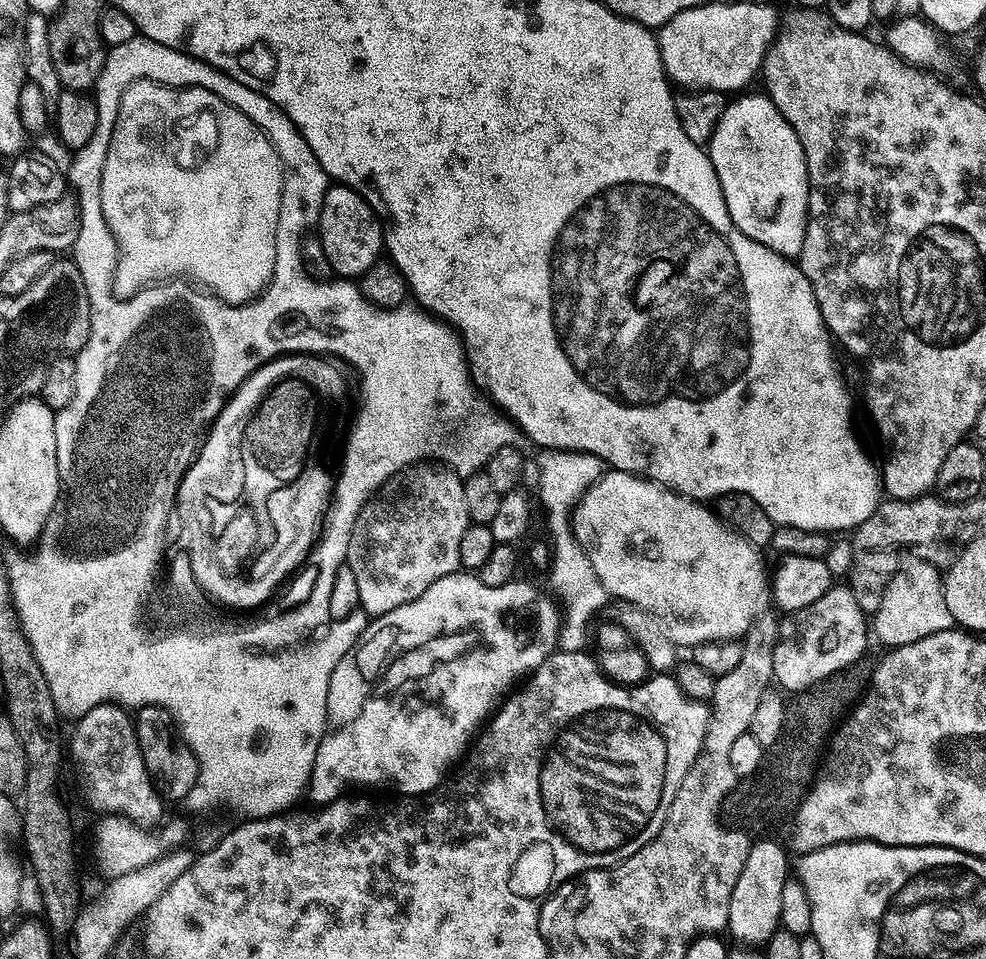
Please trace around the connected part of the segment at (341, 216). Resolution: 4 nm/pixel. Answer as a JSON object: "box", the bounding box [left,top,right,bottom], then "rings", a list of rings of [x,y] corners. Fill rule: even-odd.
{"box":[318,183,382,278],"rings":[[[333,183],[329,187],[326,198],[322,202],[318,227],[320,227],[319,242],[326,250],[326,258],[337,277],[359,278],[364,275],[366,270],[370,270],[370,266],[374,266],[381,259],[382,249],[376,245],[376,231],[382,227],[382,221],[375,210],[353,188],[347,188],[344,184],[337,183]]]}

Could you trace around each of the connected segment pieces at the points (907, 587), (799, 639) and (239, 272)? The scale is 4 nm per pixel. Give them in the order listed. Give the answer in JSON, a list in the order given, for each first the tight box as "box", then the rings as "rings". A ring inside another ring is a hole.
[{"box":[872,560,955,649],"rings":[[[916,560],[901,565],[890,577],[885,588],[880,608],[872,616],[873,635],[893,649],[898,645],[909,645],[919,638],[929,637],[932,633],[955,627],[955,620],[946,606],[941,573],[928,562]]]},{"box":[774,586,870,694],"rings":[[[833,586],[818,598],[797,612],[789,612],[780,620],[778,642],[774,646],[775,683],[785,693],[795,694],[809,688],[838,670],[861,659],[868,648],[870,624],[866,615],[854,600],[848,586]],[[788,691],[788,692],[787,692]]]},{"box":[101,84,286,304],"rings":[[[156,84],[141,85],[134,87],[129,91],[131,97],[142,96],[142,104],[132,101],[131,97],[125,96],[120,100],[118,106],[118,114],[114,122],[114,130],[110,138],[110,146],[106,154],[106,166],[102,170],[102,194],[101,206],[102,214],[106,218],[106,222],[110,226],[110,230],[116,235],[117,250],[121,257],[126,256],[148,256],[148,268],[144,268],[140,272],[140,276],[144,282],[160,282],[165,278],[171,277],[173,274],[184,274],[180,272],[205,272],[208,275],[207,287],[211,289],[215,295],[219,296],[225,304],[246,304],[249,300],[258,296],[261,290],[267,288],[268,281],[272,278],[272,271],[274,270],[274,262],[276,261],[276,223],[278,223],[278,214],[280,213],[280,202],[282,198],[282,190],[284,189],[284,177],[286,169],[280,159],[280,155],[276,152],[276,145],[268,139],[268,136],[261,131],[260,127],[252,124],[250,120],[244,120],[244,116],[236,116],[236,112],[232,112],[232,108],[224,108],[224,104],[220,104],[220,100],[216,100],[216,96],[208,96],[208,92],[168,92],[168,88],[156,88]]]}]

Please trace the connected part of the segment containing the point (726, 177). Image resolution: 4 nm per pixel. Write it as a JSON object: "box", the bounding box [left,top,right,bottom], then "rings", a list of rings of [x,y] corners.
{"box":[706,94,808,258],"rings":[[[748,94],[737,95],[725,103],[724,113],[722,118],[718,118],[718,126],[706,145],[706,151],[712,160],[714,170],[718,174],[720,193],[726,198],[726,210],[730,214],[732,224],[738,226],[738,230],[742,230],[742,234],[746,234],[754,242],[774,250],[780,256],[796,258],[799,257],[802,250],[802,242],[806,238],[806,226],[808,225],[808,167],[806,166],[806,154],[802,150],[802,142],[798,142],[798,134],[794,134],[794,126],[790,126],[790,122],[786,122],[786,118],[782,118],[778,106],[774,106],[774,102],[770,97],[766,94],[760,94],[760,96],[744,95]]]}

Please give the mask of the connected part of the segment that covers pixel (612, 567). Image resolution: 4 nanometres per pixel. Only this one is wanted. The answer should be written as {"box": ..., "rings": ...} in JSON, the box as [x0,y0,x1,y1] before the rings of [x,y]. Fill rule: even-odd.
{"box":[570,470,770,646],"rings":[[[615,470],[605,471],[600,479],[595,480],[584,495],[577,500],[576,505],[571,510],[570,519],[572,521],[572,533],[576,535],[576,541],[586,550],[586,558],[590,558],[590,566],[594,566],[594,574],[602,582],[602,586],[607,590],[609,597],[626,604],[637,604],[643,612],[649,612],[652,616],[657,616],[661,624],[668,632],[670,639],[678,646],[691,646],[701,644],[710,640],[734,640],[743,637],[760,615],[765,607],[764,603],[770,600],[770,576],[764,573],[764,560],[761,549],[756,548],[750,542],[733,532],[716,515],[715,511],[707,503],[699,500],[691,500],[689,496],[681,496],[679,492],[674,492],[668,488],[661,488],[654,480],[649,480],[642,476],[635,476],[629,472],[618,472]]]}

